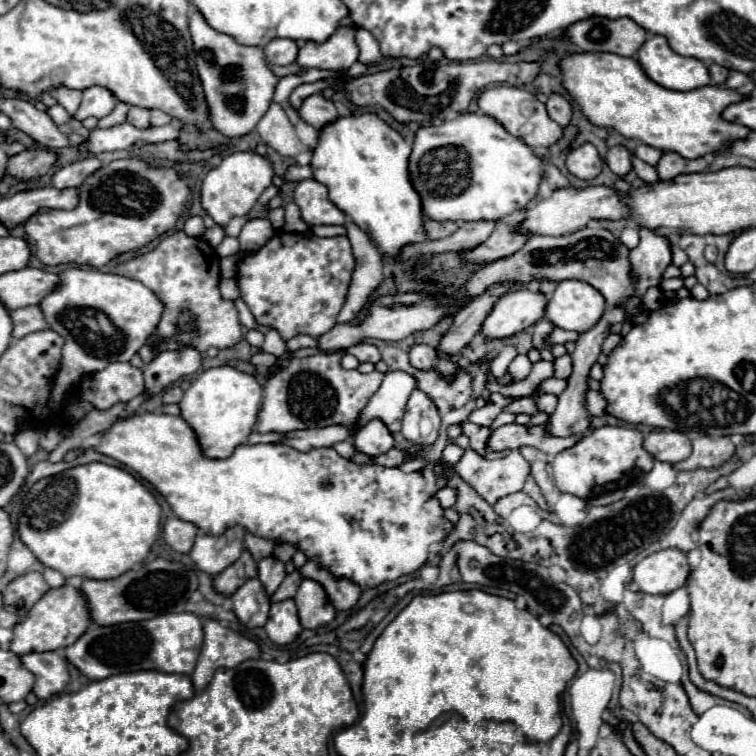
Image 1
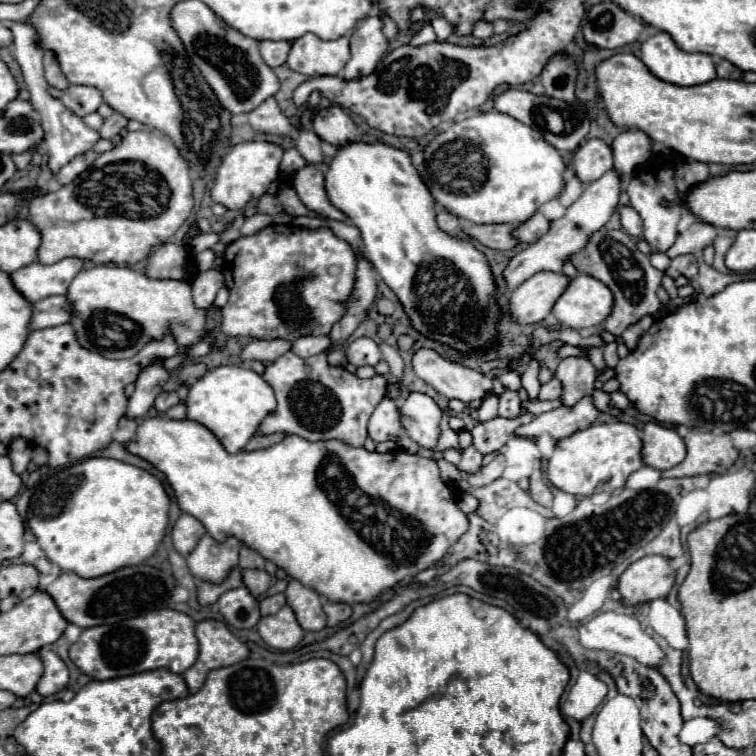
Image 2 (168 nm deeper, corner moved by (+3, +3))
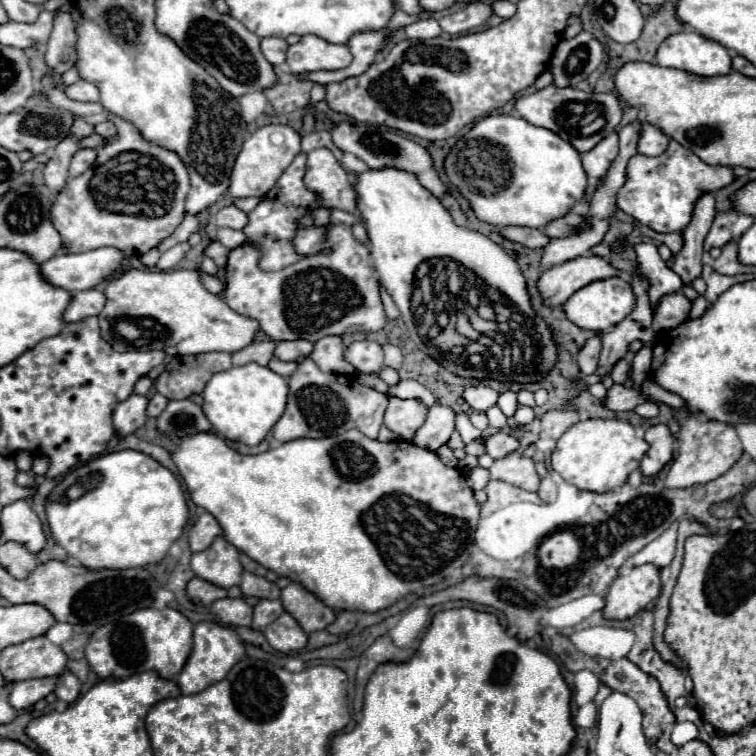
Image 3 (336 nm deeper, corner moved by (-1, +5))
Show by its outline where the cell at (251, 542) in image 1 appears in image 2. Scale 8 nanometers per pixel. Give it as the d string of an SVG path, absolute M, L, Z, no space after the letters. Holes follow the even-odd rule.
M243 545L239 551L239 567L241 569L265 569L265 559L257 551Z

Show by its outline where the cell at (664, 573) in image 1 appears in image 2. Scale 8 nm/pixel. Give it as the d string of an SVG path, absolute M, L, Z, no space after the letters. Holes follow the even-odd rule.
M659 555L643 557L631 563L617 581L623 605L637 605L653 599L667 597L675 583L675 571L669 559Z

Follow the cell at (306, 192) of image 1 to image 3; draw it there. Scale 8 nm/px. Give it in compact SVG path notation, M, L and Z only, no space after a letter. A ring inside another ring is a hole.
M315 149L307 155L305 185L317 195L319 205L357 215L355 191L349 173L337 163L329 149Z

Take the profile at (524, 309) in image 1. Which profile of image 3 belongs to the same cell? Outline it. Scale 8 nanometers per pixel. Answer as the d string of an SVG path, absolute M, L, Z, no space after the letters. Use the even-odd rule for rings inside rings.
M595 255L577 257L547 269L537 281L537 291L543 297L543 305L563 305L577 289L613 275L617 275L617 269L605 259Z

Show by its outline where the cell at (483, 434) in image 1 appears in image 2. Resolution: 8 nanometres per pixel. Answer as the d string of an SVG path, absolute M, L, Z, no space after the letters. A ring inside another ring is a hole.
M522 413L517 419L491 419L485 423L477 423L477 427L471 431L473 433L473 445L483 453L495 453L499 451L503 445L507 445L507 441L513 437L515 429L519 425L530 423L534 419L531 413Z

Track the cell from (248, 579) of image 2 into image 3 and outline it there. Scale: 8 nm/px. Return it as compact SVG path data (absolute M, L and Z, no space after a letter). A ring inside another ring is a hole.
M249 571L243 573L243 581L241 581L241 591L245 597L261 597L261 599L279 599L279 593L281 589L267 581L265 577L259 577L259 575L253 575Z

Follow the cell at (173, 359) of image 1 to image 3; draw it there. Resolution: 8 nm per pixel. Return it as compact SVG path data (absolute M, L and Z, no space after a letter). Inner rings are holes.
M133 393L127 401L119 403L113 413L113 425L121 437L135 433L147 419L147 397Z

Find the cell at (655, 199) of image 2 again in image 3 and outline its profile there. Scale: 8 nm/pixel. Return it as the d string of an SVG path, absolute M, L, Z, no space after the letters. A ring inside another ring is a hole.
M671 139L665 153L659 157L633 155L627 163L627 183L619 189L617 207L651 227L657 233L679 233L691 221L693 203L705 191L717 191L735 179L731 167L707 165L695 153Z

